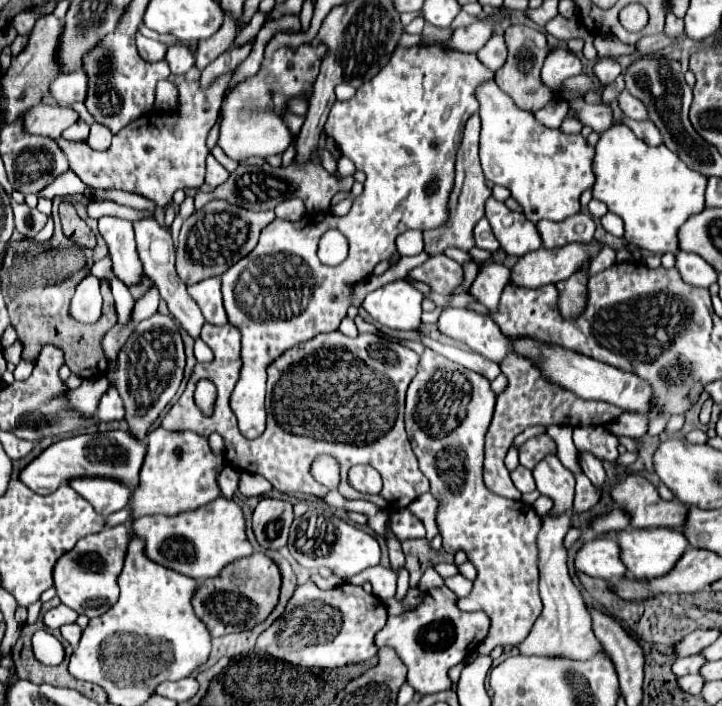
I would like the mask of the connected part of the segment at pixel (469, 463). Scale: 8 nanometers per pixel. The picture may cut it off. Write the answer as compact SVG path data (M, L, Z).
M425 349L425 353L421 355L419 371L407 389L405 427L411 439L413 453L419 461L419 469L429 479L429 491L439 501L439 534L430 541L430 545L433 549L440 549L443 537L443 549L447 553L465 551L467 559L477 567L473 591L465 599L459 599L461 611L483 611L491 619L489 633L485 641L477 647L477 655L489 655L495 647L517 647L529 635L533 623L541 615L541 599L537 589L539 515L533 511L531 505L523 501L507 501L493 495L491 491L487 491L481 477L483 437L487 433L487 425L491 423L493 407L495 399L487 377L457 363L451 363L431 349Z

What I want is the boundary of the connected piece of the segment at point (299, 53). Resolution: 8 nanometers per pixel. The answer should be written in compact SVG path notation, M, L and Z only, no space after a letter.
M311 43L301 45L295 53L275 53L271 63L259 71L249 83L241 83L237 91L231 91L221 105L223 121L219 147L231 159L247 159L247 157L267 157L277 155L287 149L293 139L293 133L279 119L279 113L285 111L285 103L291 97L301 97L303 93L311 93L313 79L317 77L321 57L325 57L325 47L313 47Z

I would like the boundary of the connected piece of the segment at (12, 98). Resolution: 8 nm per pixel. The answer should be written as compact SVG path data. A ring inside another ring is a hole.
M47 15L47 17L39 19L35 23L33 31L31 31L29 43L23 49L23 53L13 57L5 77L1 79L1 85L3 85L1 109L3 109L3 115L5 115L7 123L13 123L13 119L17 119L29 107L39 105L43 93L49 87L49 83L61 73L63 65L59 63L59 49L61 49L61 35L63 35L63 31L65 31L65 21L63 19L59 19L55 15Z

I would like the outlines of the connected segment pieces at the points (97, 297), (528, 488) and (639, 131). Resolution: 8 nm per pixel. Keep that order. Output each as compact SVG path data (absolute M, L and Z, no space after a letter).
M89 275L79 285L71 299L71 315L81 323L95 323L101 315L101 293L99 279Z
M517 467L513 473L511 473L511 479L515 483L515 487L521 491L521 493L531 493L535 491L535 479L533 479L533 473L525 467Z
M621 117L619 121L625 123L625 125L629 125L631 131L633 131L641 141L645 141L649 147L659 147L659 145L663 145L663 137L661 137L661 133L657 131L657 127L655 127L651 121L641 123L641 121L625 119L625 117Z

